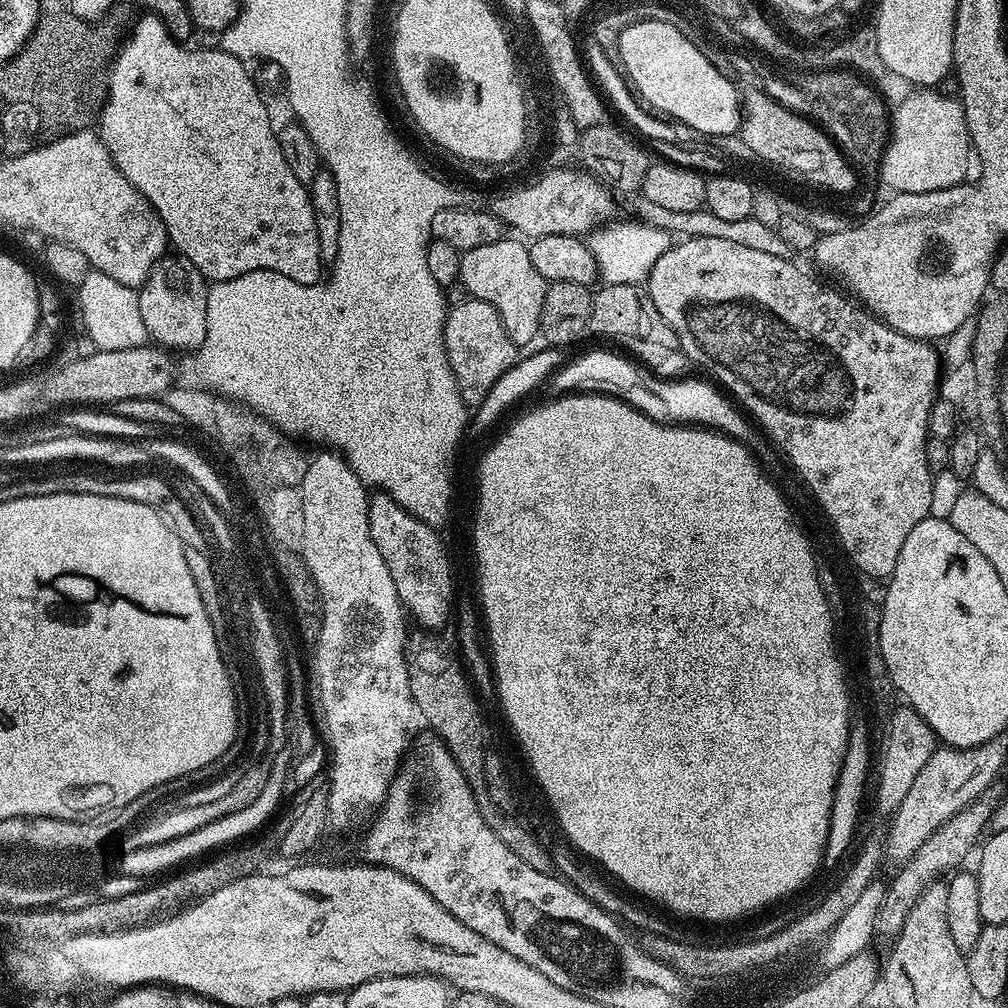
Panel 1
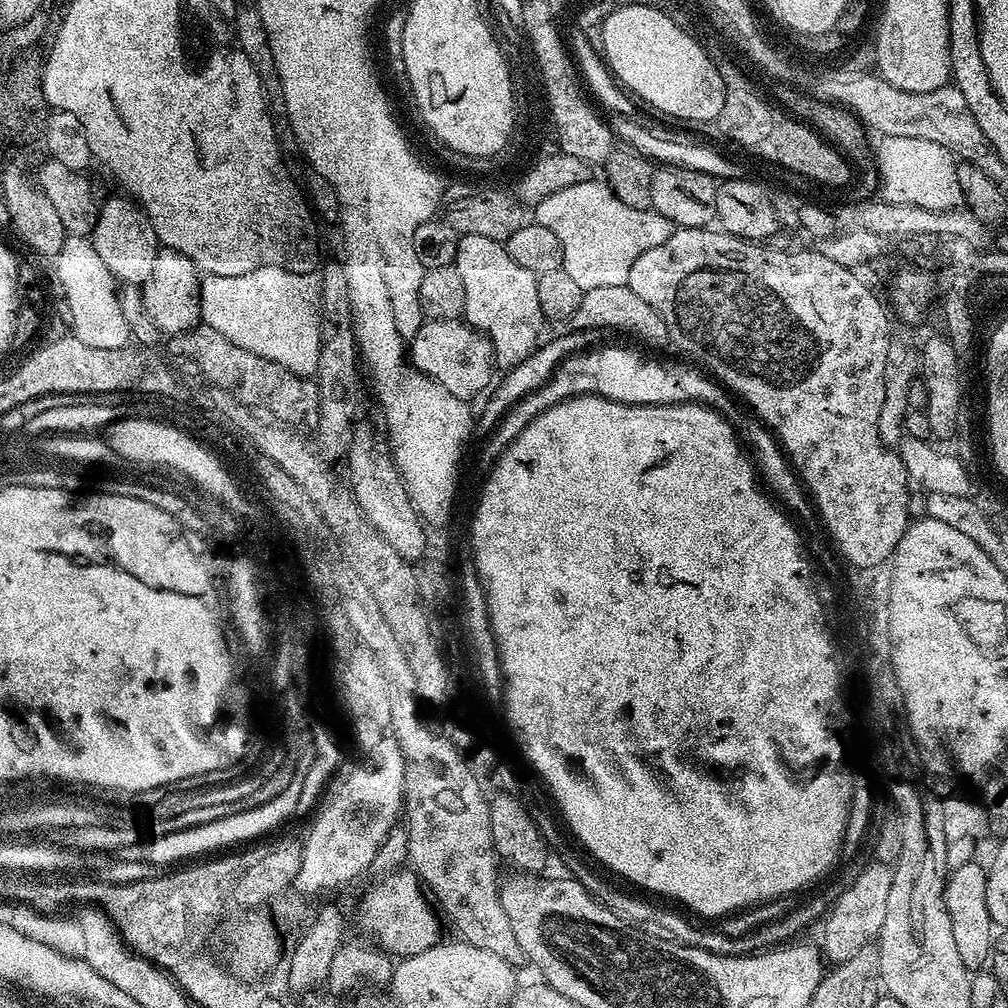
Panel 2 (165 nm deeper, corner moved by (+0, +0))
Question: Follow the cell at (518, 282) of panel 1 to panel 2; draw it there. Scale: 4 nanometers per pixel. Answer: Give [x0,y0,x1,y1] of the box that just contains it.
[455,234,546,369]

